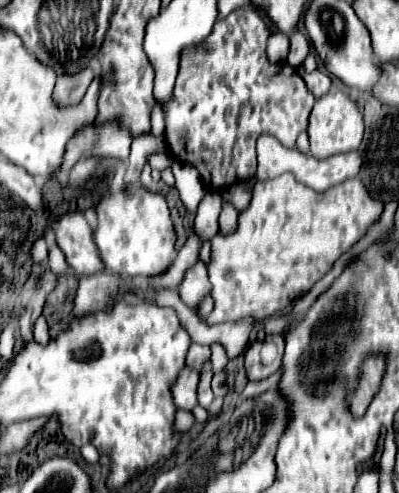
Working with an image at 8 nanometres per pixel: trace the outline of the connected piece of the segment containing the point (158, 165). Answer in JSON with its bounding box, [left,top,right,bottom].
[149,152,171,172]

